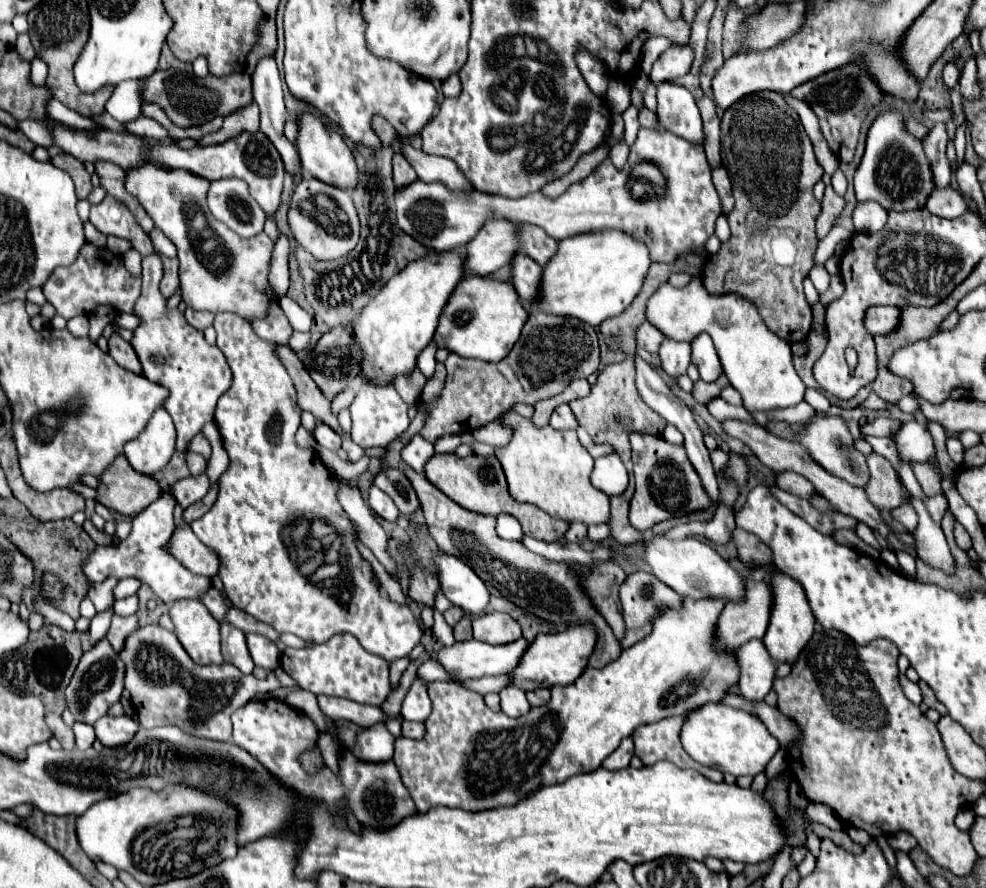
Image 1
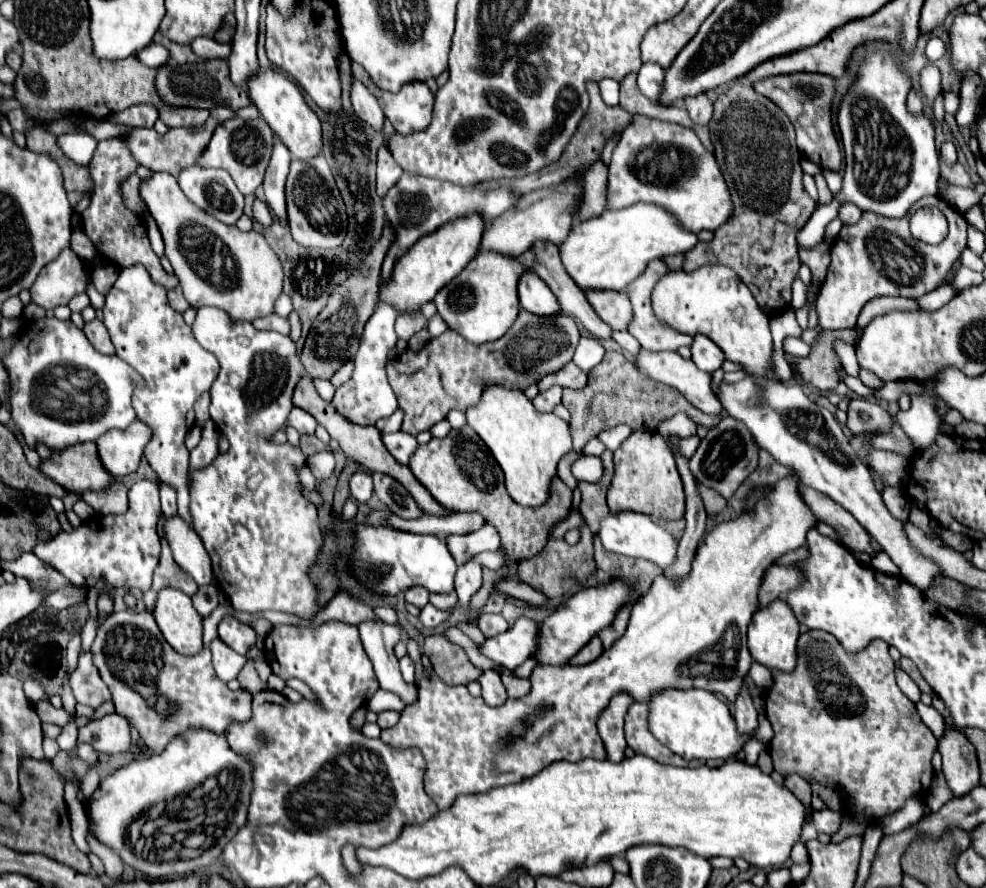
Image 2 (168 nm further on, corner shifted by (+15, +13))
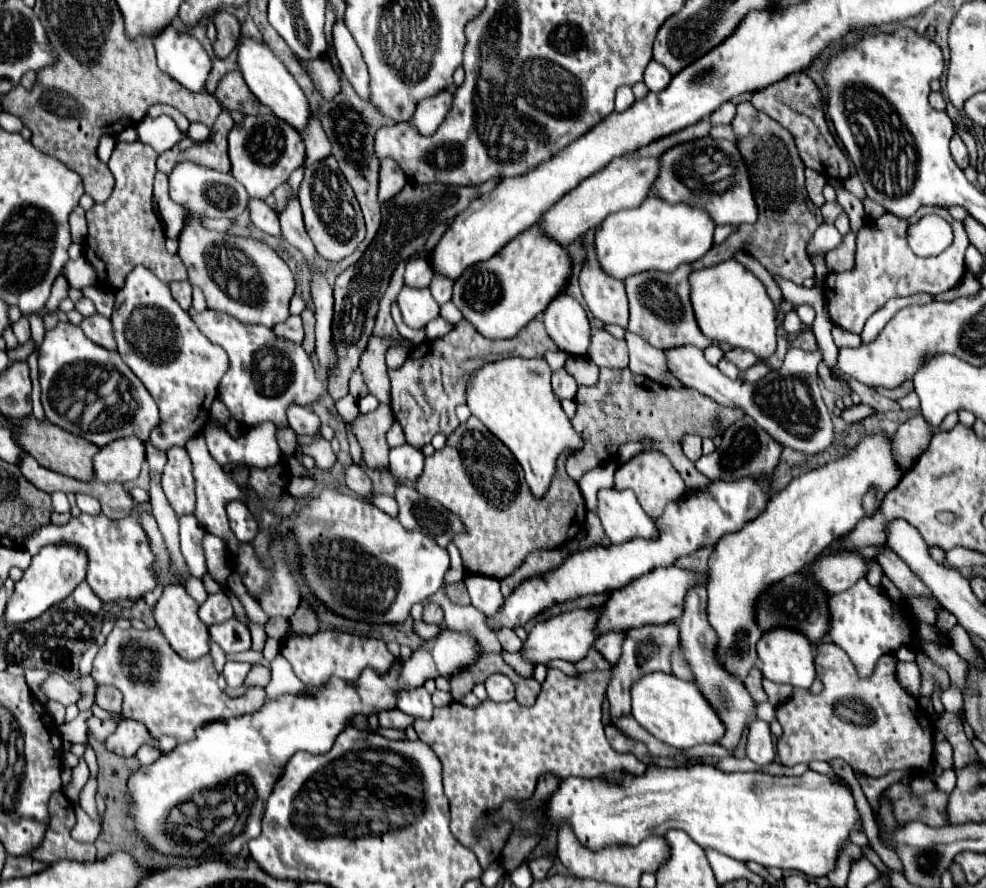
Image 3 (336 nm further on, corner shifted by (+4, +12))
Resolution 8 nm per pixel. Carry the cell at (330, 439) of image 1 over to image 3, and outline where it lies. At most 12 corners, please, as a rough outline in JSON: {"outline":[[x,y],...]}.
{"outline":[[301,406],[287,410],[297,436],[319,434],[319,416]]}

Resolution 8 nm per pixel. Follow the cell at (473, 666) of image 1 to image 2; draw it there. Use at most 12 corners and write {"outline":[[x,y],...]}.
{"outline":[[520,617],[480,651],[516,669],[536,653],[538,623]]}

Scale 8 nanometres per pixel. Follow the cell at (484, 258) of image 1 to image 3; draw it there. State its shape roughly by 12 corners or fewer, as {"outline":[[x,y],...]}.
{"outline":[[613,158],[537,220],[569,246],[639,206],[657,158]]}

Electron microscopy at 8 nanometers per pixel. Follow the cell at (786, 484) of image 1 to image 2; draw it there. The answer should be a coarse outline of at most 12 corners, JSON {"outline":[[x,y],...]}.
{"outline":[[812,487],[800,493],[850,551],[876,555],[868,531],[836,501]]}

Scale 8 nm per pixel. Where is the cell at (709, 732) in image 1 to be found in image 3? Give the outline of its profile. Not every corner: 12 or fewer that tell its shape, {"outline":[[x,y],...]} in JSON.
{"outline":[[653,672],[631,688],[635,720],[689,750],[723,720],[693,682]]}

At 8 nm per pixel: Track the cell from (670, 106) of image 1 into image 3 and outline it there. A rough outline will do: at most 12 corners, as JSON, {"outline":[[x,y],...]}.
{"outline":[[655,60],[645,70],[645,84],[661,92],[671,80],[671,72]]}

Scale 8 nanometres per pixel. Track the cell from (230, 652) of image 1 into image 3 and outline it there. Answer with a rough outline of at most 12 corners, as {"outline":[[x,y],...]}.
{"outline":[[229,660],[223,668],[227,686],[241,686],[251,664]]}

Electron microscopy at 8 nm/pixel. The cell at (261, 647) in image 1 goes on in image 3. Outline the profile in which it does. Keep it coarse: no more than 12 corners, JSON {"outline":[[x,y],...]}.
{"outline":[[231,618],[209,626],[227,654],[251,650],[247,626]]}

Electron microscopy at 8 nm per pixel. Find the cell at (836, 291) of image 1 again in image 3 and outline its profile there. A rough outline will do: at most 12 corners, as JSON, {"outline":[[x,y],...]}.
{"outline":[[793,310],[787,312],[783,328],[787,332],[799,334],[801,320]]}

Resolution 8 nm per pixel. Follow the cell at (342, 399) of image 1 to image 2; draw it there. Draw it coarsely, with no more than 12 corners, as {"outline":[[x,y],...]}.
{"outline":[[352,361],[334,373],[332,383],[340,387],[352,377]]}

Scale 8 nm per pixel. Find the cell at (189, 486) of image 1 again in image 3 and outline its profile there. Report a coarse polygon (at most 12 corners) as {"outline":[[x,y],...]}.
{"outline":[[193,514],[179,516],[181,552],[191,574],[201,578],[207,564],[201,548],[205,530]]}

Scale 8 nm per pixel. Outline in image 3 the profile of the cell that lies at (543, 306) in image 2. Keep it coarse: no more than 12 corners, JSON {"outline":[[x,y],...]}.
{"outline":[[565,292],[541,318],[561,350],[587,354],[591,328],[585,310]]}

